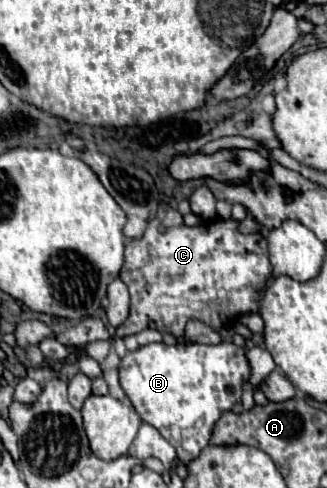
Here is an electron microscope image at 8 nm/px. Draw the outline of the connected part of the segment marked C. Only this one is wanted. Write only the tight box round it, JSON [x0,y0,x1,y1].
[116,203,272,337]

